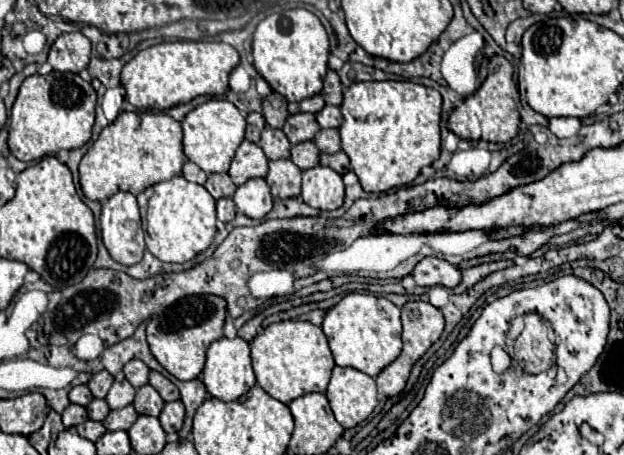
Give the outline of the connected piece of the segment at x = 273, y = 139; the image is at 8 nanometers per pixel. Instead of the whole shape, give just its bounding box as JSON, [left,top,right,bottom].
[260,126,290,160]

